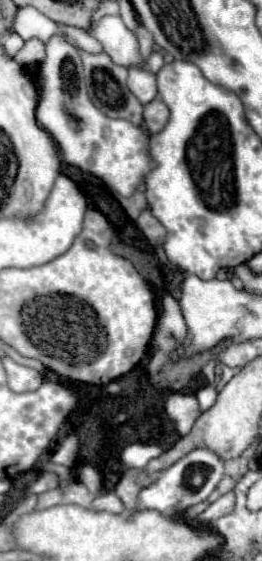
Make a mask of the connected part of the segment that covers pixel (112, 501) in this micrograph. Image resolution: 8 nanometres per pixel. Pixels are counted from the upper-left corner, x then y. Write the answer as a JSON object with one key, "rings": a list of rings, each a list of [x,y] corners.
{"rings":[[[106,492],[106,494],[98,496],[98,498],[92,502],[92,508],[94,508],[94,510],[114,512],[114,514],[124,512],[124,504],[122,504],[122,500],[118,500],[118,496],[114,496],[114,492]]]}

